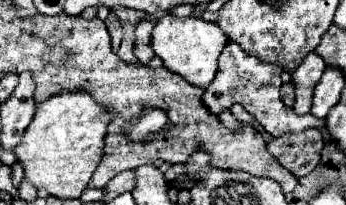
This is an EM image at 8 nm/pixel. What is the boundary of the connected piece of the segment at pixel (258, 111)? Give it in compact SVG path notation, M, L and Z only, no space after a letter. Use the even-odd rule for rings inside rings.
M229 41L219 57L219 71L211 81L211 85L205 89L203 101L215 115L219 115L223 109L231 109L231 105L235 103L241 103L259 123L263 123L263 129L273 137L279 137L283 133L299 133L309 127L317 129L325 127L325 119L317 119L311 113L297 115L293 107L287 107L279 97L279 89L281 89L281 67L265 63L253 55L247 55L235 41Z

